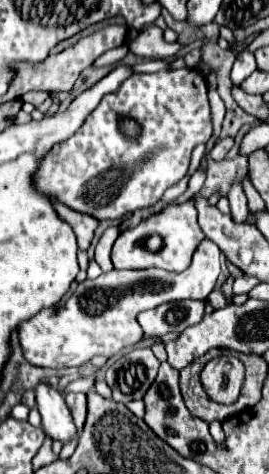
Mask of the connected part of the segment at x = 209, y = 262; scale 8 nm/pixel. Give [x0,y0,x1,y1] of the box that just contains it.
[16,239,220,369]

